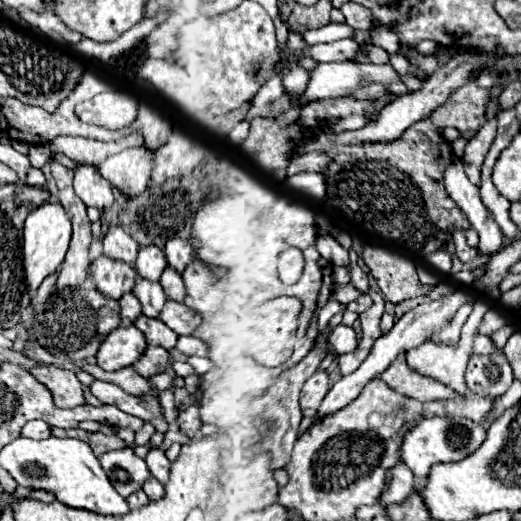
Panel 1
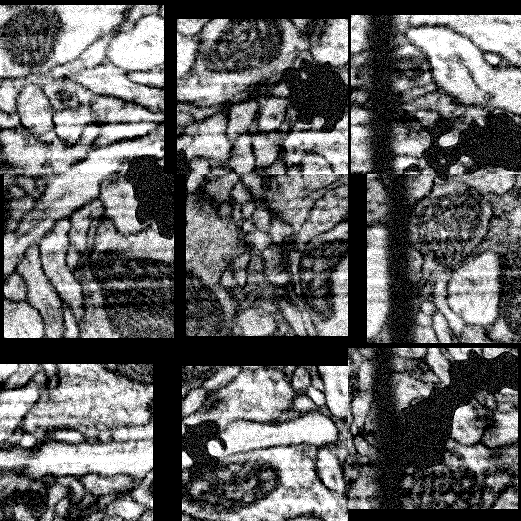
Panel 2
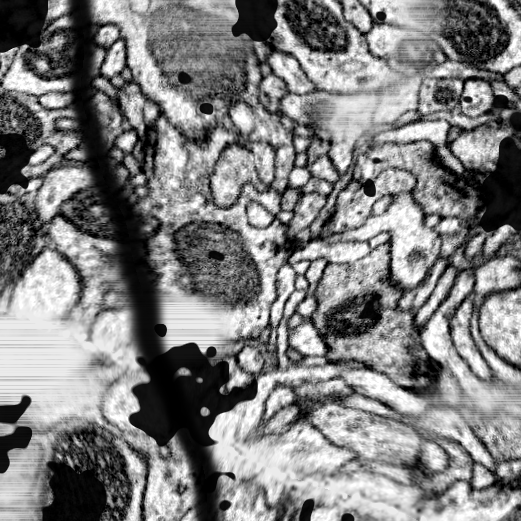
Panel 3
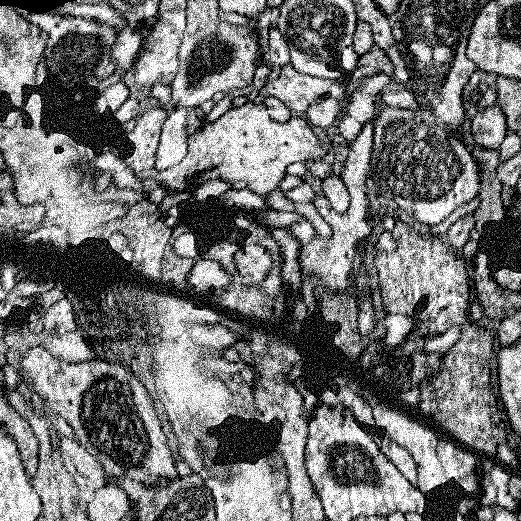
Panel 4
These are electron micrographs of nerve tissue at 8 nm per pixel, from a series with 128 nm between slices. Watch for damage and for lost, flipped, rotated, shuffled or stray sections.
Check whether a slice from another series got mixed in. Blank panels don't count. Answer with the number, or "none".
none

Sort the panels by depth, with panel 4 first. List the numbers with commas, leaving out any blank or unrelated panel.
4, 2, 1, 3

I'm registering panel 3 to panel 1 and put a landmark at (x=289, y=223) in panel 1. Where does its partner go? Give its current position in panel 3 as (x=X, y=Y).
(x=251, y=271)

